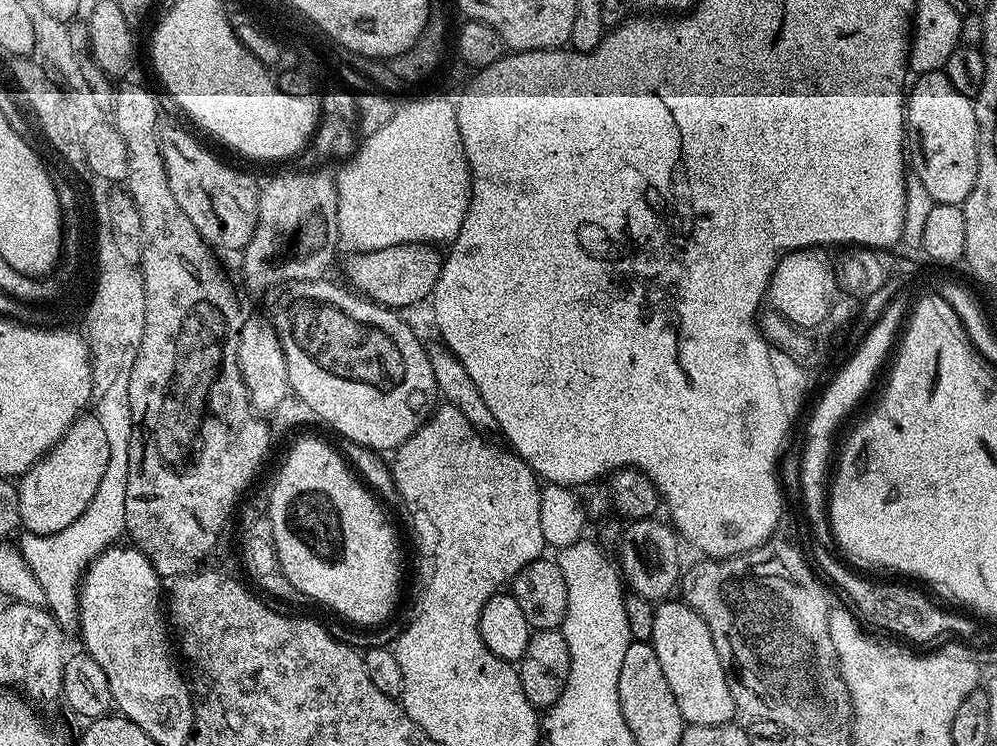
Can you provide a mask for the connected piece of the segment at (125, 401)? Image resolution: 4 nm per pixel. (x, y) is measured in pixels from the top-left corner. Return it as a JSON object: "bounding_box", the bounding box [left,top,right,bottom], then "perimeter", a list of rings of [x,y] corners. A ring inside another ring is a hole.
{"bounding_box":[18,363,134,633],"perimeter":[[[131,363],[122,366],[116,381],[110,382],[100,396],[94,400],[94,415],[98,418],[110,446],[110,459],[106,465],[106,474],[102,474],[102,483],[90,506],[66,530],[58,534],[43,536],[33,532],[24,532],[18,547],[25,566],[33,571],[34,578],[41,586],[40,595],[47,611],[64,629],[65,633],[77,631],[80,622],[80,582],[84,571],[96,557],[117,543],[119,536],[125,535],[126,526],[126,482],[130,474],[130,434],[134,427],[134,414],[130,414],[130,370]]]}

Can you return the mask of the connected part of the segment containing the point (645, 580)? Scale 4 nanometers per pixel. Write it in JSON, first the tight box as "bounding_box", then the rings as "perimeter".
{"bounding_box":[618,518,682,602],"perimeter":[[[660,518],[651,520],[634,520],[627,525],[628,529],[619,537],[620,540],[620,560],[618,559],[618,571],[622,577],[623,583],[635,595],[646,598],[653,602],[663,601],[665,598],[671,597],[672,592],[677,591],[678,585],[682,580],[682,568],[680,572],[680,548],[682,549],[682,541],[675,528],[671,523],[660,521]]]}

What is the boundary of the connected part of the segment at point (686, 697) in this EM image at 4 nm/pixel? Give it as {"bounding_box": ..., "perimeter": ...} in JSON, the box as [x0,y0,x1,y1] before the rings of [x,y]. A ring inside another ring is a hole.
{"bounding_box":[650,598,738,725],"perimeter":[[[676,598],[665,599],[654,609],[650,643],[654,654],[658,654],[666,682],[670,682],[670,694],[674,694],[674,702],[678,702],[685,725],[732,724],[738,713],[728,685],[730,676],[720,661],[706,621],[689,604]]]}

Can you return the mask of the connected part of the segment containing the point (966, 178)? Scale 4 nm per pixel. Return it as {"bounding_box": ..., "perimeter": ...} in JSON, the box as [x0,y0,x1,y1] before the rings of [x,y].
{"bounding_box":[906,70,980,205],"perimeter":[[[942,70],[922,72],[915,77],[916,85],[911,85],[906,96],[906,124],[910,129],[910,140],[916,143],[920,151],[921,164],[914,168],[914,175],[930,193],[930,198],[937,204],[963,205],[964,199],[974,190],[978,178],[978,150],[980,135],[976,121],[976,106],[973,97],[954,90],[954,82]]]}

